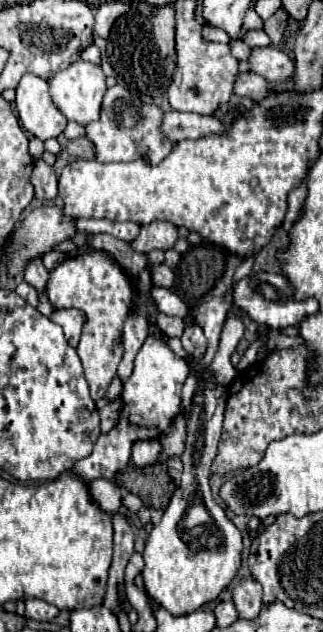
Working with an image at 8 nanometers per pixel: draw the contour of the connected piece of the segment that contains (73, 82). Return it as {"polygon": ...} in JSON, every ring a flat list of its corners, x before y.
{"polygon":[[75,61,65,71,59,71,53,79,49,79,49,95,55,103,55,107,67,117,67,121,75,121,79,125,87,125,91,121,99,119,101,99,105,95,105,75,99,65,87,63,87,61]]}

